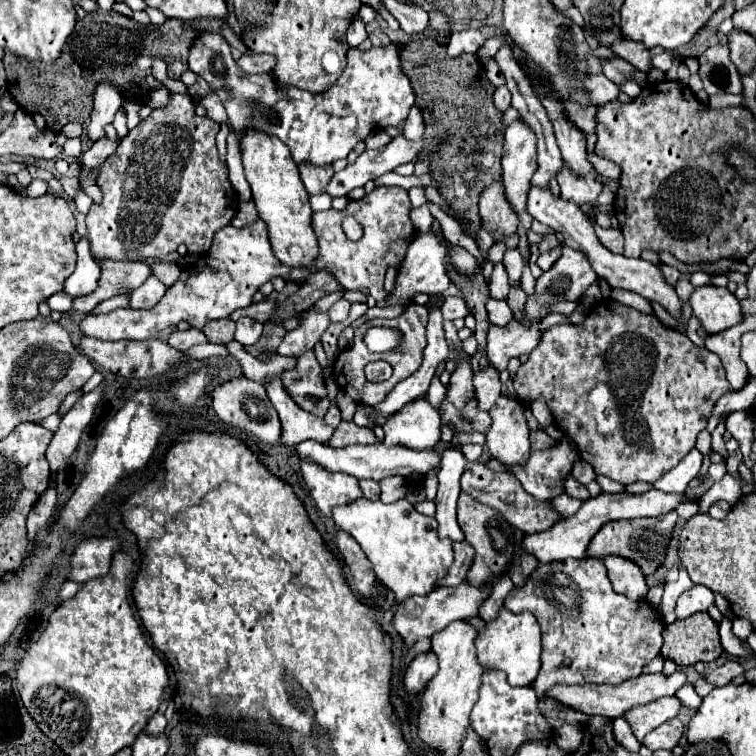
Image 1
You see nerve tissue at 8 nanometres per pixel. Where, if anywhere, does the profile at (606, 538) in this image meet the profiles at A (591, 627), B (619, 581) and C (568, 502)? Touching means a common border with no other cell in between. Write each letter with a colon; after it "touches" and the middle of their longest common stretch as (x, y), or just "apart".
A: touches (595, 557)
B: touches (630, 560)
C: apart

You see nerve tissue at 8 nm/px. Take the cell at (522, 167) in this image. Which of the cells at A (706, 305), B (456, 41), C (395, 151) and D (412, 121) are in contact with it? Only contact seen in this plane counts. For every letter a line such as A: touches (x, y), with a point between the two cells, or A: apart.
A: apart
B: apart
C: apart
D: apart

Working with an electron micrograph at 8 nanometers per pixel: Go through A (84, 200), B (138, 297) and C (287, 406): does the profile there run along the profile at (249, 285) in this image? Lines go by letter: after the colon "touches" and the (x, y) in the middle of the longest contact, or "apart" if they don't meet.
A: apart
B: touches (150, 307)
C: apart

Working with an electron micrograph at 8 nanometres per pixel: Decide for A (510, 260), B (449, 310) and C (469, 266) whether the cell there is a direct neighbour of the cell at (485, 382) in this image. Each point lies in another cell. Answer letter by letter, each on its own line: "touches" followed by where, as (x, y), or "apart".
A: apart
B: apart
C: apart

